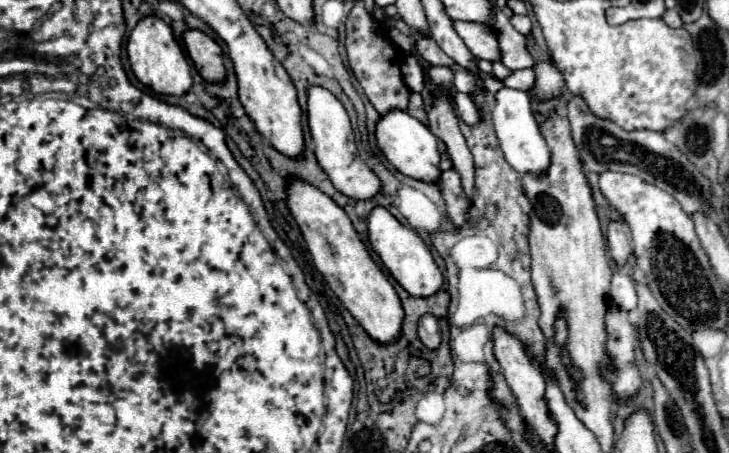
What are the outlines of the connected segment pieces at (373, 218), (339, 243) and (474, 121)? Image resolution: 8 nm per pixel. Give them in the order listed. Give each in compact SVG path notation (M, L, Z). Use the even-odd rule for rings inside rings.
M376 207L368 217L368 235L372 249L380 255L382 263L390 271L390 275L412 295L412 297L430 297L434 295L442 283L444 277L438 269L438 265L432 259L430 249L424 245L420 235L414 229L404 227L392 213L388 213L384 207Z
M292 179L288 185L288 207L304 235L316 269L324 275L336 297L374 341L392 345L400 337L404 321L400 297L360 241L348 215L328 195L320 193L320 189L312 189L312 185L304 185L300 179Z
M456 93L454 101L456 101L458 115L460 115L460 119L462 119L466 125L478 125L478 123L480 123L480 111L478 111L476 103L474 103L468 95Z

